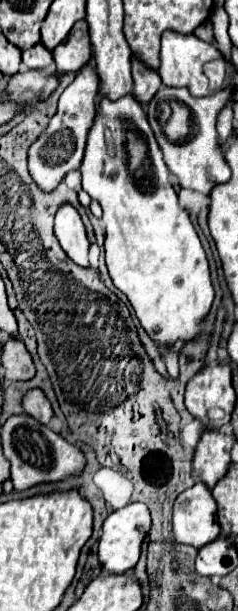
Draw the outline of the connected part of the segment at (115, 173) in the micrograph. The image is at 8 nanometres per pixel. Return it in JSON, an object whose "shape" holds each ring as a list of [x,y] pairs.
{"shape":[[[133,94],[121,100],[99,100],[79,170],[83,174],[83,190],[103,208],[109,274],[113,284],[129,298],[141,326],[159,346],[173,346],[177,340],[187,342],[195,338],[199,334],[199,322],[213,304],[209,264],[187,210],[177,202],[177,194],[169,182],[169,170],[147,122],[145,108]]]}

